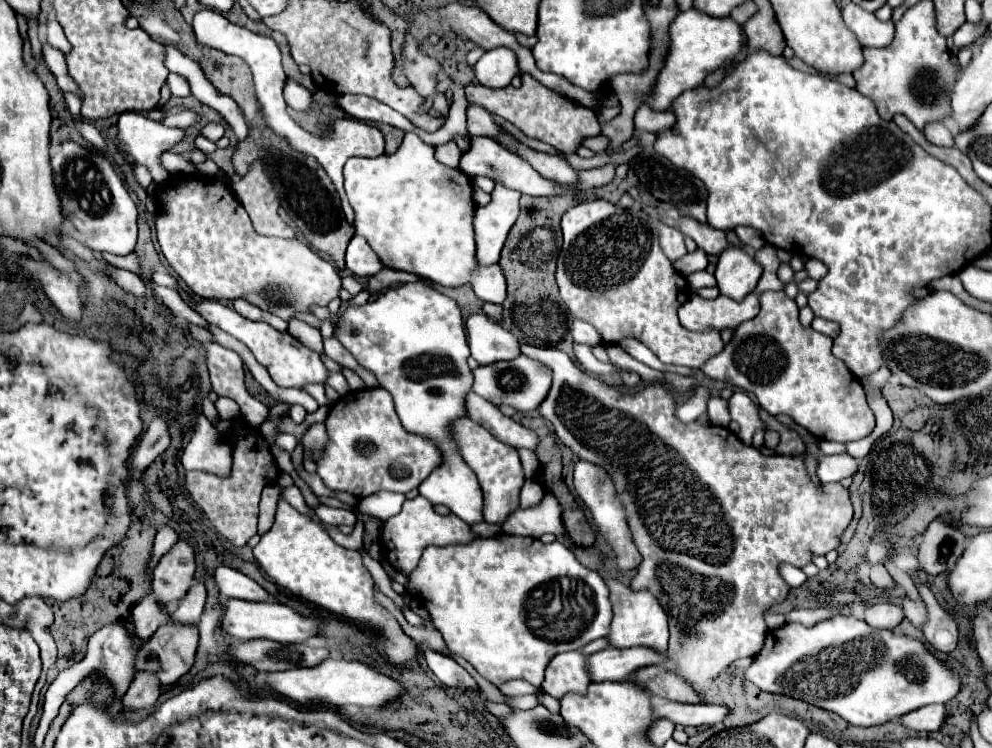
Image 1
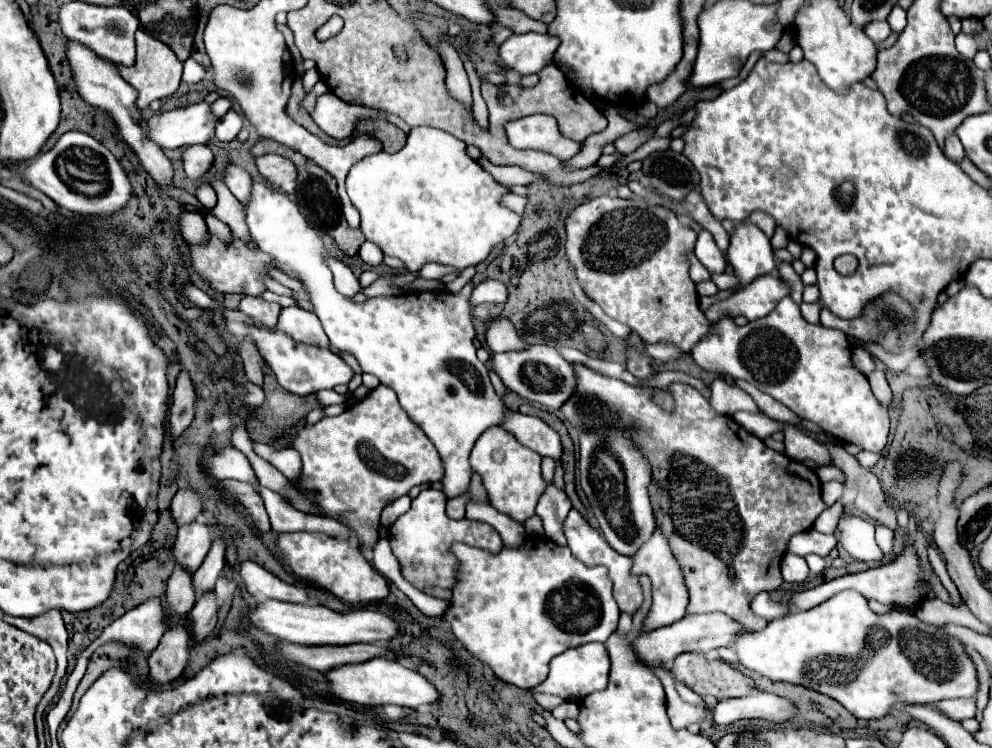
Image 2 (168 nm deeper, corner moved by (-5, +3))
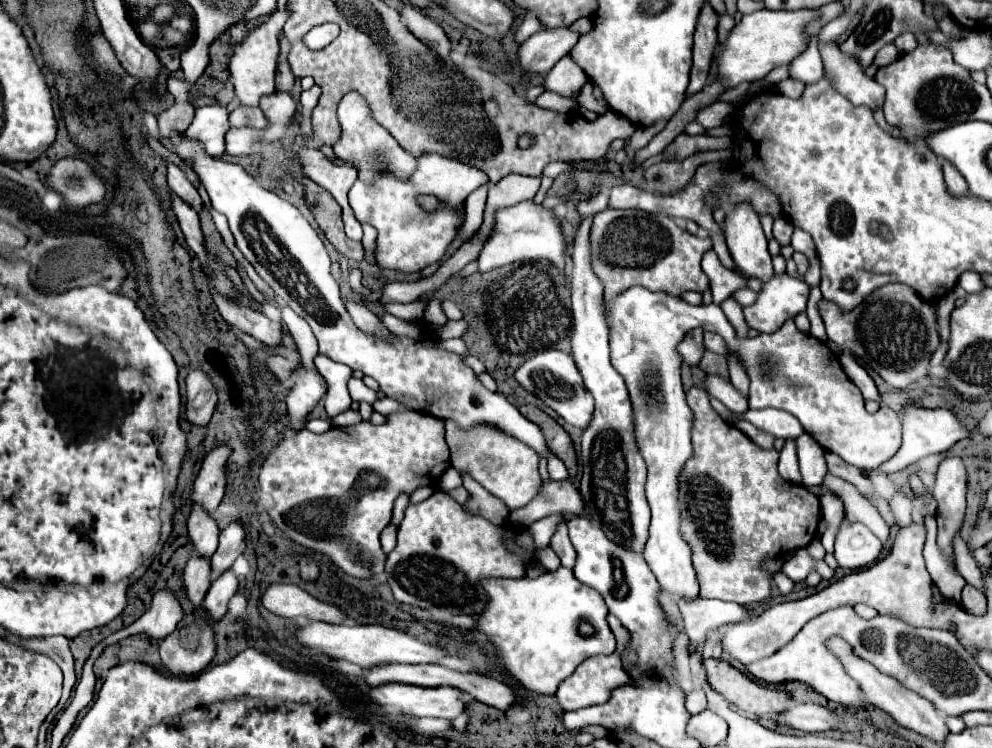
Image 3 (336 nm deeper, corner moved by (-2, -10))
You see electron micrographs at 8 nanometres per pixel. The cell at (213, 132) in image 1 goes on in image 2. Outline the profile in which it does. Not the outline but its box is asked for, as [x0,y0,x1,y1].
[216,109,242,141]

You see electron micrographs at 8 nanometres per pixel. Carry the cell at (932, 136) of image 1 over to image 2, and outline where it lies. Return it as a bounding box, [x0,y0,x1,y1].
[944,133,964,161]

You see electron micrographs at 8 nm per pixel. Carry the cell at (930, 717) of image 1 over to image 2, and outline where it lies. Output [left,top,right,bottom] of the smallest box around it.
[936,699,976,721]

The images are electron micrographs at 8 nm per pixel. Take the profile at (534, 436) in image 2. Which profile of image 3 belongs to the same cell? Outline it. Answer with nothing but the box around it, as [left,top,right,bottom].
[541,454,569,480]

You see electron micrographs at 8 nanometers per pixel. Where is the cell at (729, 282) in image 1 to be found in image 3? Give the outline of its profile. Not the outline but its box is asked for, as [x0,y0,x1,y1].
[725,204,773,282]

